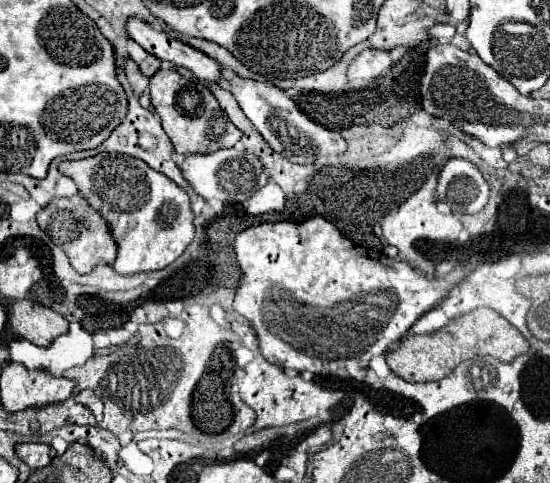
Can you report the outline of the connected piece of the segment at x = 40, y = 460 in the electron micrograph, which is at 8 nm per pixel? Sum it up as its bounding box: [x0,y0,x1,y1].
[16,443,56,467]

